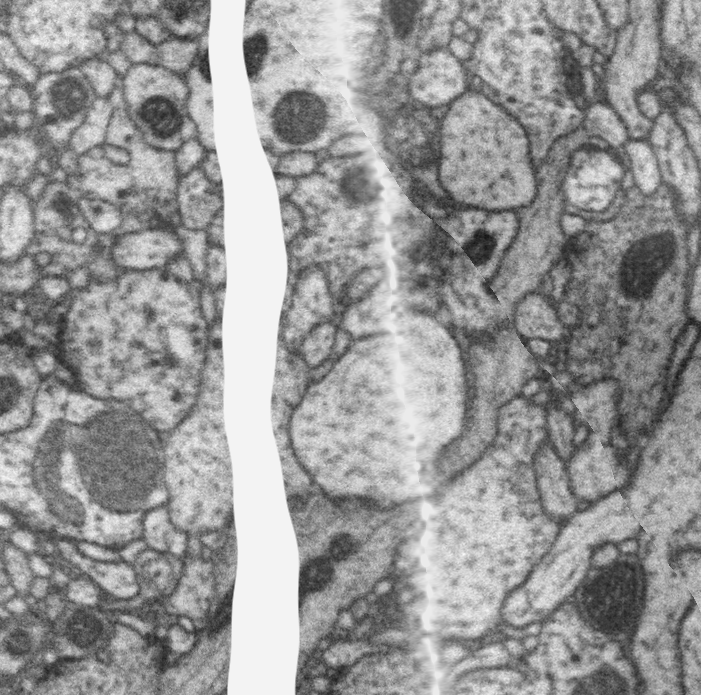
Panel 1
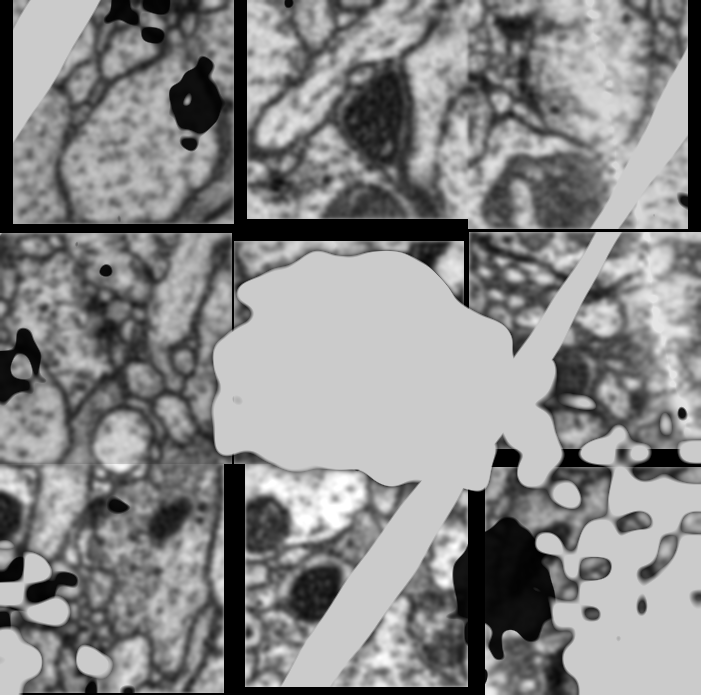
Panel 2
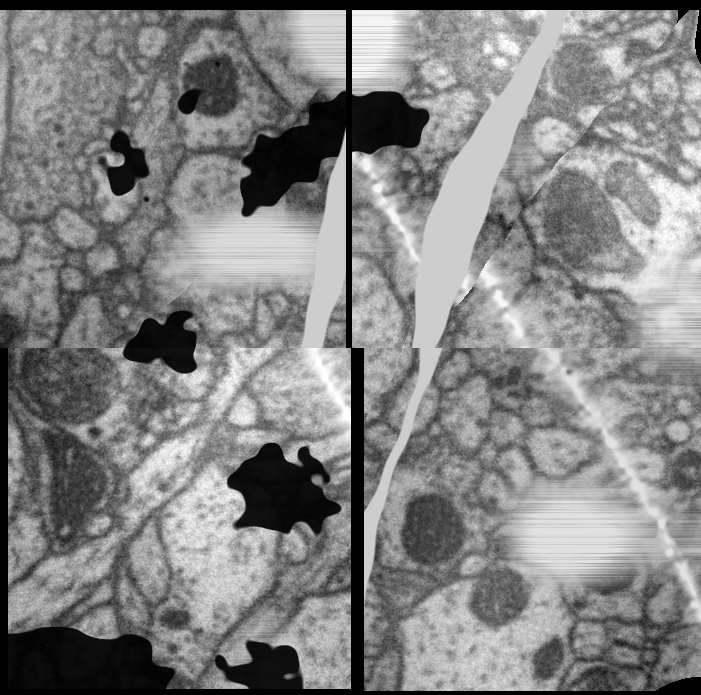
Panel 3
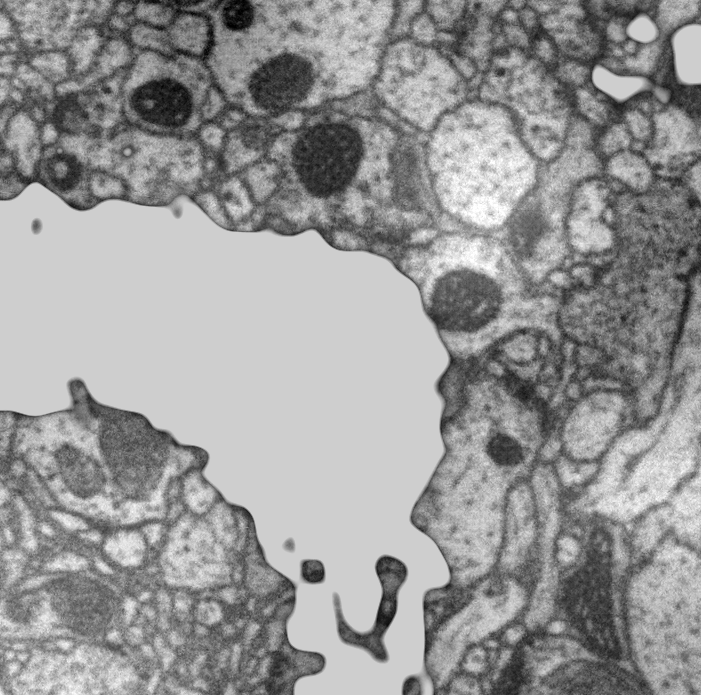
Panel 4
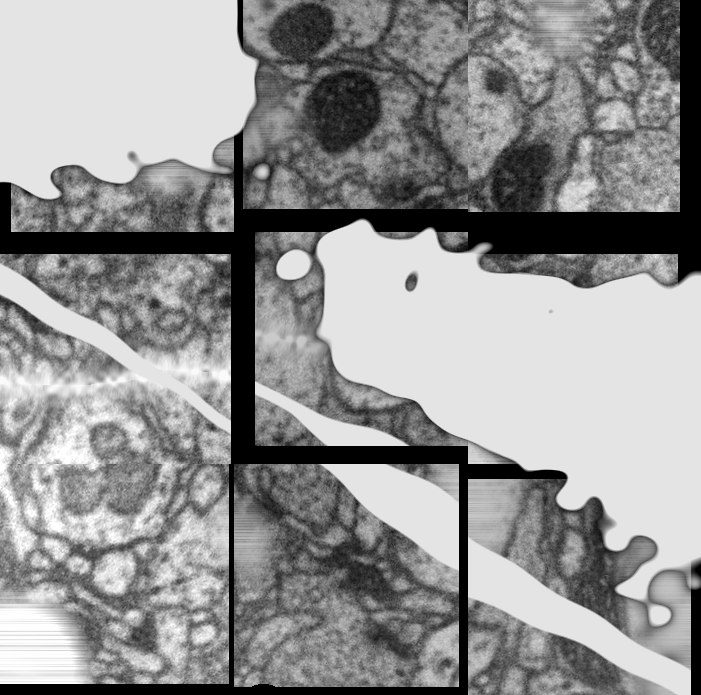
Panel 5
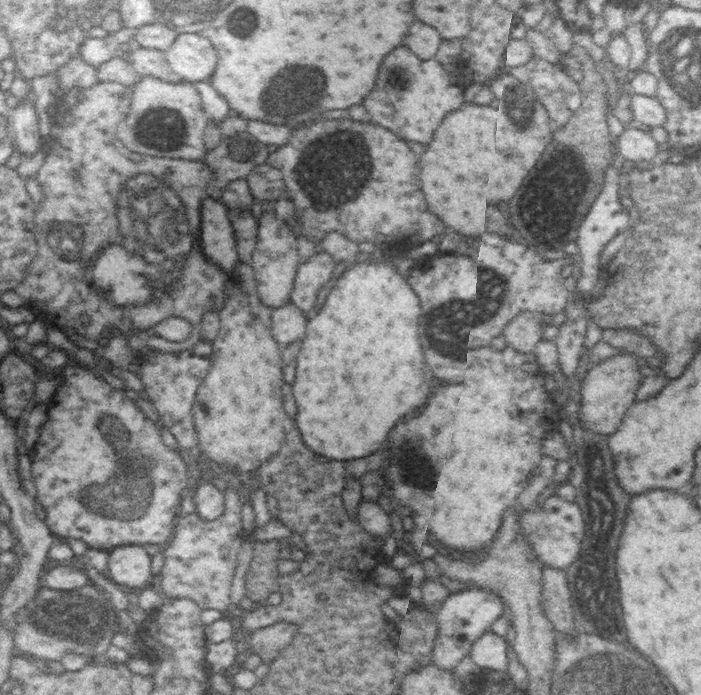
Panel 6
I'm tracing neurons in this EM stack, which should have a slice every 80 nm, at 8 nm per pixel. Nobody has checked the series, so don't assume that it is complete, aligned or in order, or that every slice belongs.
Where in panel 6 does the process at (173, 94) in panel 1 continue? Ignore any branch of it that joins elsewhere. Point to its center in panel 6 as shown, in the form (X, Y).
(166, 120)

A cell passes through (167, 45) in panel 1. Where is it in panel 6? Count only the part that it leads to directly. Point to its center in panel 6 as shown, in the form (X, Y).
(191, 56)

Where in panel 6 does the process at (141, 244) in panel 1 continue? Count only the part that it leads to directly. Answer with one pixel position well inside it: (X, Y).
(217, 241)

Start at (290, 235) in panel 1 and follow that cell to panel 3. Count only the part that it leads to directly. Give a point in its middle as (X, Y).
(495, 493)

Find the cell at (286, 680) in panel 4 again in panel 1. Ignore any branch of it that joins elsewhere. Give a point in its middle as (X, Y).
(388, 685)

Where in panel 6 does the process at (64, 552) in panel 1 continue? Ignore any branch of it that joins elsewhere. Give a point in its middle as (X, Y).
(131, 566)

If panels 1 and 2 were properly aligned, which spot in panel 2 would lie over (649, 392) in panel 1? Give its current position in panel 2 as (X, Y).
(175, 652)

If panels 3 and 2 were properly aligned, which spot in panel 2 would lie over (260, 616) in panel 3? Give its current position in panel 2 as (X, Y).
(208, 200)

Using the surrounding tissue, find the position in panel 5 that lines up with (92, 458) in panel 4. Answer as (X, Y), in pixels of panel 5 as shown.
(86, 466)

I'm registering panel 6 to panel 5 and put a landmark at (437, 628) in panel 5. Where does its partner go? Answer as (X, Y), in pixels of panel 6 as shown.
(452, 596)

